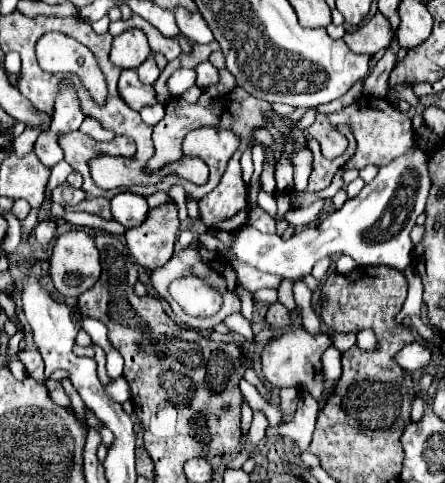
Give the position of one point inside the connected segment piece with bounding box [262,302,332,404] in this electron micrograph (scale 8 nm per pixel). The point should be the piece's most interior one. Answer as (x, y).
(292, 358)

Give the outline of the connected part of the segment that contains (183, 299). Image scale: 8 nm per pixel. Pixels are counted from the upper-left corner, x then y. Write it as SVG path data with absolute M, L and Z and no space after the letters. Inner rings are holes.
M178 278L170 284L168 290L188 316L210 318L222 308L222 292L212 288L204 278Z

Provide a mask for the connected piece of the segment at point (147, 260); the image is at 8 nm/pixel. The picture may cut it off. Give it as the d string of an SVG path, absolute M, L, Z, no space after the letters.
M174 204L150 210L140 226L126 232L128 250L136 264L148 270L162 268L172 258L178 226L180 220Z

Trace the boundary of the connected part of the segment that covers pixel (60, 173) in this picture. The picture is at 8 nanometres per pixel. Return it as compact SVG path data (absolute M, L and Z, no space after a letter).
M60 160L56 166L52 166L52 174L50 174L50 182L48 182L48 190L54 190L56 186L60 186L62 182L66 182L66 176L72 172L72 168Z

